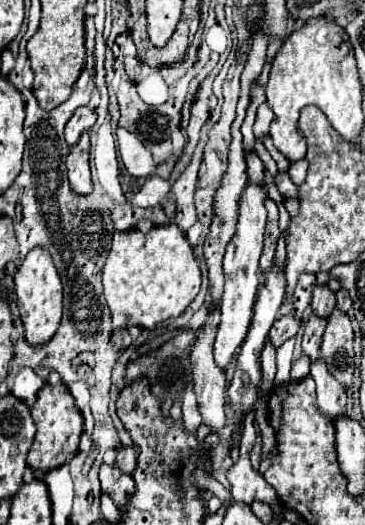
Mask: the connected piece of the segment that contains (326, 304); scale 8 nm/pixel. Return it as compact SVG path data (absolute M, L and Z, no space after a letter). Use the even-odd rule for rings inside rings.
M317 286L313 290L313 302L311 302L311 308L317 316L321 318L327 318L331 316L331 312L335 310L335 292L331 292L327 286Z

